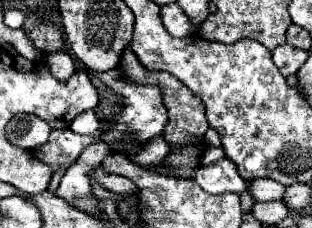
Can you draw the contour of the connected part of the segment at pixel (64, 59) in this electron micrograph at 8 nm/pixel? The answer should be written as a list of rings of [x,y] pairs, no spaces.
[[[66,51],[50,53],[50,55],[46,57],[46,63],[48,63],[50,73],[52,73],[56,79],[60,79],[60,81],[66,81],[66,79],[72,75],[72,71],[76,71],[76,63],[74,63],[74,59],[72,59]]]

